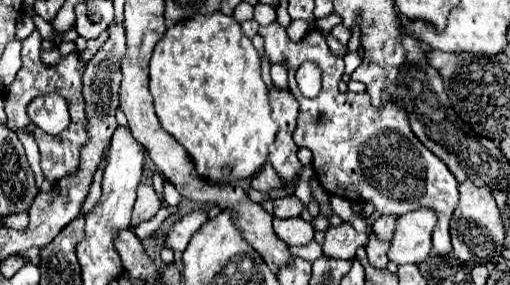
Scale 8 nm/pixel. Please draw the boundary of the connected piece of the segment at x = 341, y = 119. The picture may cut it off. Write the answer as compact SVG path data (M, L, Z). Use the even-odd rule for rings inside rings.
M277 21L260 27L258 33L264 37L270 63L286 63L288 67L288 89L292 89L292 95L300 103L294 143L312 151L312 167L324 191L348 201L372 203L380 215L400 217L412 209L432 207L438 215L432 233L432 247L438 255L450 253L452 245L448 225L452 211L458 205L458 181L412 133L406 111L388 95L384 95L382 107L374 107L368 93L341 92L338 81L344 75L344 61L330 53L326 38L318 29L310 29L296 47L292 47L285 28ZM304 61L312 61L322 69L322 93L314 99L304 97L294 79L296 69Z

